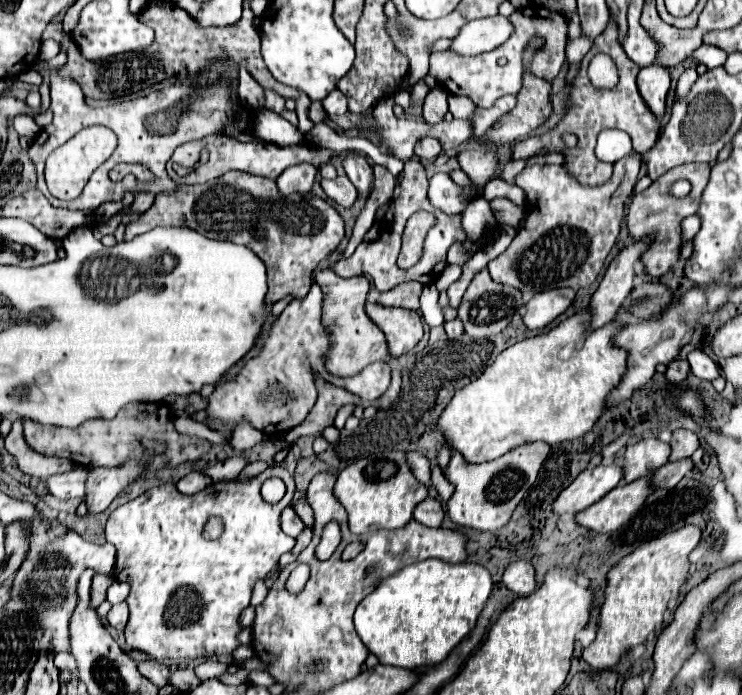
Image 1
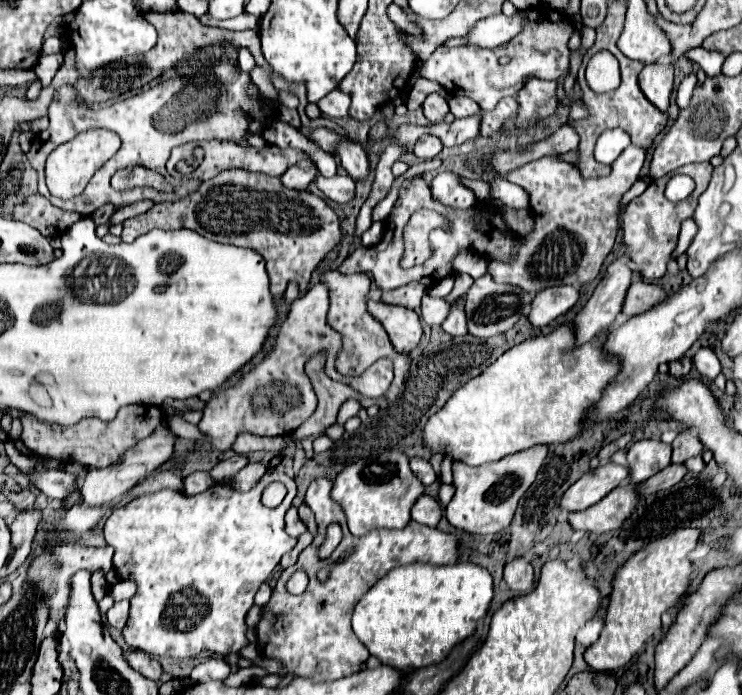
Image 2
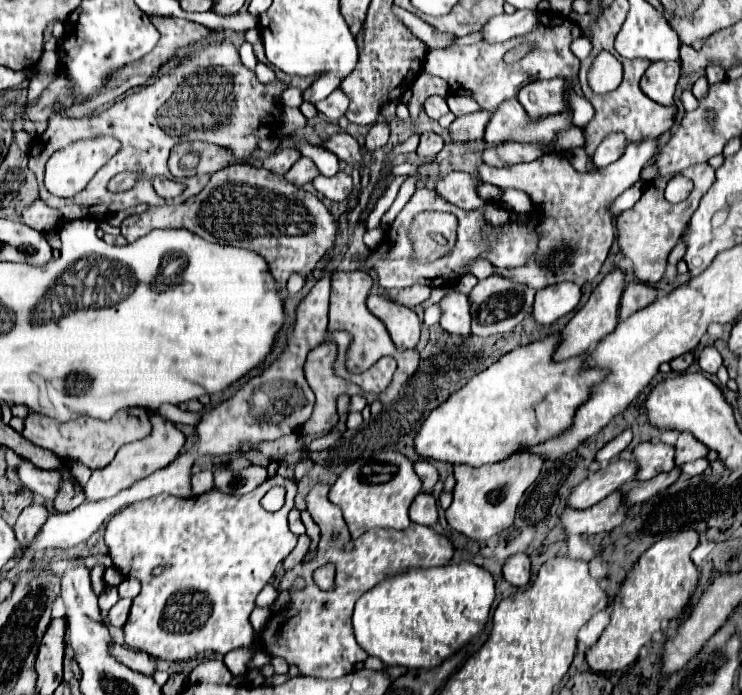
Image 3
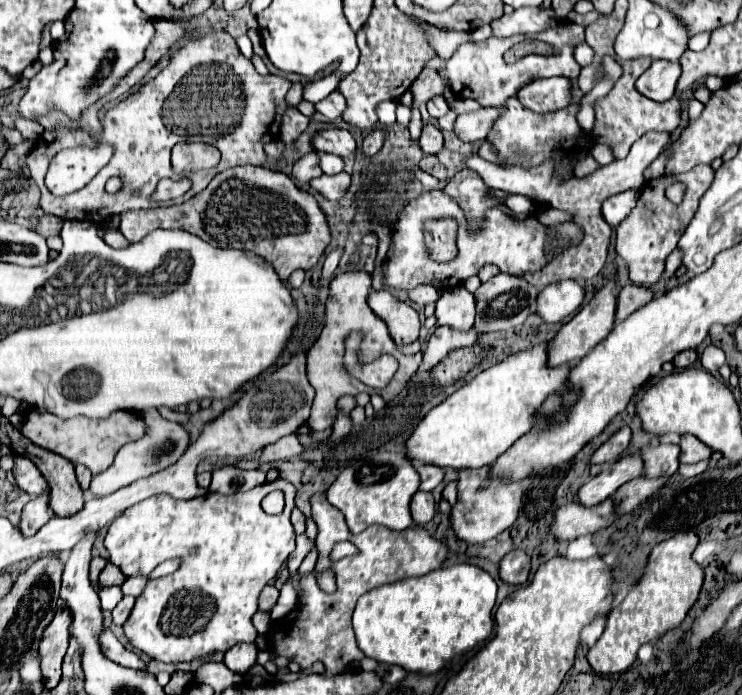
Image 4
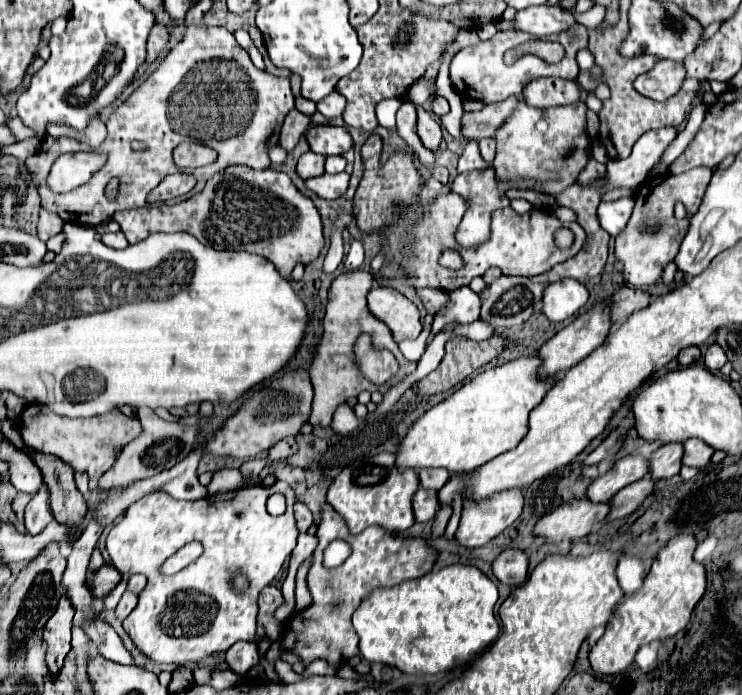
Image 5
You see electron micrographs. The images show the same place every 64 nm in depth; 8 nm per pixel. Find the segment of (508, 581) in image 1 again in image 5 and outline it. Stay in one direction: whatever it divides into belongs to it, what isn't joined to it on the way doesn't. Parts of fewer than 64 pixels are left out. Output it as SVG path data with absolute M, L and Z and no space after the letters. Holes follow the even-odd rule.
M506 550L494 562L494 576L504 584L522 584L528 576L528 556L522 550Z

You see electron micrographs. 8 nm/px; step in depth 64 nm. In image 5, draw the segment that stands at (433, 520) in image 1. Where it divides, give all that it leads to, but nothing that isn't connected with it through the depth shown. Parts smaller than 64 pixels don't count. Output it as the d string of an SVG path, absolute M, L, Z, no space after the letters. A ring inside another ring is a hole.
M418 490L412 498L412 510L414 510L414 518L416 522L428 522L436 516L440 504L436 498L434 490Z

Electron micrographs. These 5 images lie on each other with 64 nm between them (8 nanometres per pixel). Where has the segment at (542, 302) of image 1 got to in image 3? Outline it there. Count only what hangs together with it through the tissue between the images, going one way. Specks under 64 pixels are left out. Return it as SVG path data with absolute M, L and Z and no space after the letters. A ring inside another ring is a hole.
M562 282L562 286L548 286L536 292L532 318L538 324L552 324L558 318L572 312L580 302L580 288L572 282Z

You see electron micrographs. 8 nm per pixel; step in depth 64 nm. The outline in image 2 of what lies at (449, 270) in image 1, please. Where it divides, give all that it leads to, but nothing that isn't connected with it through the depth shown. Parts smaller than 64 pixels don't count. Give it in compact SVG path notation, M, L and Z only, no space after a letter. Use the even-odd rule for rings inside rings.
M452 272L452 274L448 274L446 278L442 278L438 284L434 284L434 286L430 288L430 294L436 296L436 298L444 298L444 296L448 296L450 290L452 290L452 286L454 286L454 278L456 278L456 274L458 274L458 272Z

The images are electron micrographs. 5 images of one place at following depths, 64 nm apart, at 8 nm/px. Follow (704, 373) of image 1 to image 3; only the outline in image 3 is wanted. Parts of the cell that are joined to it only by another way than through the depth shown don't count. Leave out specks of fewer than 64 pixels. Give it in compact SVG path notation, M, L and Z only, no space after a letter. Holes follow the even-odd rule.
M706 346L700 356L698 356L698 366L706 372L706 374L716 374L718 368L722 366L722 356L716 348L712 346Z

